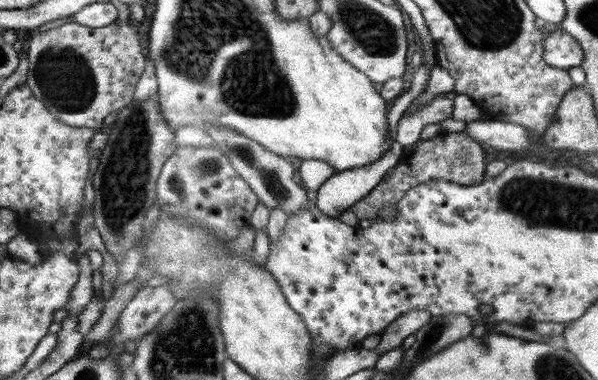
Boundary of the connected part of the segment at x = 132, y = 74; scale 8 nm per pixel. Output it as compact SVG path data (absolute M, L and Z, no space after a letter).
M65 23L44 33L35 33L28 49L29 72L25 82L40 99L47 111L50 111L63 123L73 127L89 129L108 128L110 120L119 110L133 101L135 85L145 71L145 56L141 54L141 45L134 24L112 25L106 27L87 27L79 23Z

